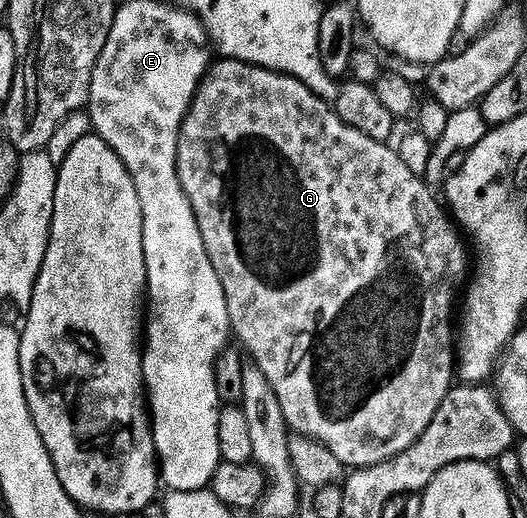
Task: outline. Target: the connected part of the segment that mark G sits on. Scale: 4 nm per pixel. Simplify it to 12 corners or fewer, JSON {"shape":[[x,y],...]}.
{"shape":[[216,58],[177,177],[230,334],[347,469],[457,371],[464,236],[394,146]]}

